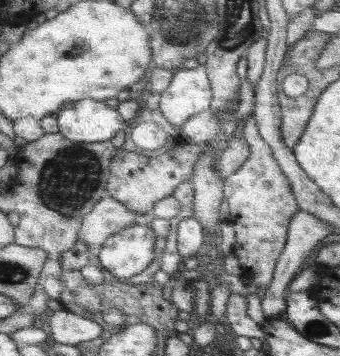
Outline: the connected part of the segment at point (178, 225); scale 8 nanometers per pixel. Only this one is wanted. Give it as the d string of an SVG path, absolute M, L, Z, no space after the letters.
M194 216L174 221L175 240L181 258L187 259L202 252L207 247L203 228Z

